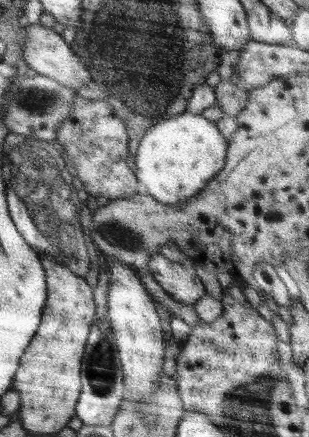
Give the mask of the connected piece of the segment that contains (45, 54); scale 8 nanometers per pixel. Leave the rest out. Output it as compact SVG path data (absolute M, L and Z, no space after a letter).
M29 24L24 30L24 45L20 56L27 66L38 74L53 78L64 87L78 90L81 86L92 85L91 72L85 67L79 57L71 51L69 44L51 27L39 24Z

